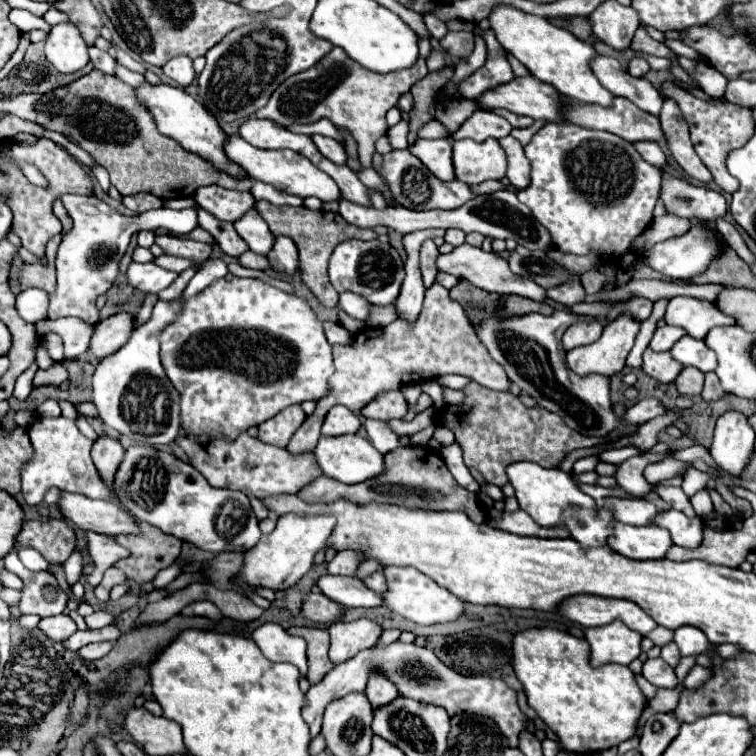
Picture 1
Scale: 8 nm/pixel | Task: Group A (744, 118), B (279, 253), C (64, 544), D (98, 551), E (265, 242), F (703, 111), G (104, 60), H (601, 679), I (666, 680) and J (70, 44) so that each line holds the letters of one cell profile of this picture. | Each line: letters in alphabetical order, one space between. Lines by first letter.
A F
B
C
D
E
G
H
I
J

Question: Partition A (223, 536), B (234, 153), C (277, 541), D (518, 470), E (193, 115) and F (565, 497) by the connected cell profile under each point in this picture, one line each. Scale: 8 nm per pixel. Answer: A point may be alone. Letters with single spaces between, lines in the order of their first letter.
A
B
C
D F
E

